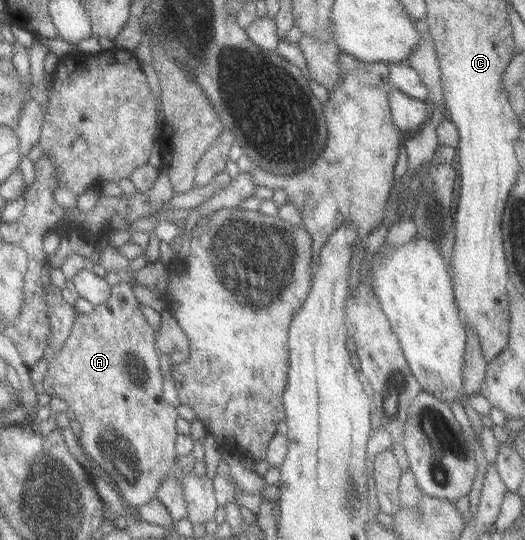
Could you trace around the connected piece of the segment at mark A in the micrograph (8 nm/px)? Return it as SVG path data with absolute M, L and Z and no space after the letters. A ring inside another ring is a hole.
M118 282L110 286L110 296L105 303L93 306L88 313L76 314L70 334L63 342L59 353L56 353L51 361L47 362L45 377L40 382L44 388L45 394L52 398L57 398L65 403L67 409L73 413L74 424L76 425L76 436L78 446L81 448L83 455L95 465L97 472L104 476L110 482L115 491L120 496L122 504L130 512L136 512L137 508L149 502L157 492L161 483L171 477L177 469L177 455L175 454L175 439L178 435L175 427L175 420L178 417L176 408L167 404L162 398L162 379L159 372L159 360L156 344L154 343L154 329L143 319L139 303L135 300L133 290L129 282Z

